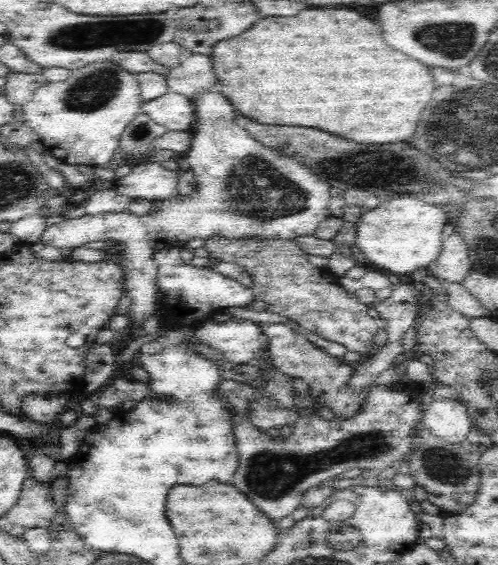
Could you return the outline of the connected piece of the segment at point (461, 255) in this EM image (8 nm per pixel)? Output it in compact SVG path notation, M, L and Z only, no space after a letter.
M452 233L442 245L440 257L427 267L428 275L450 283L463 283L471 273L469 248L460 234Z

